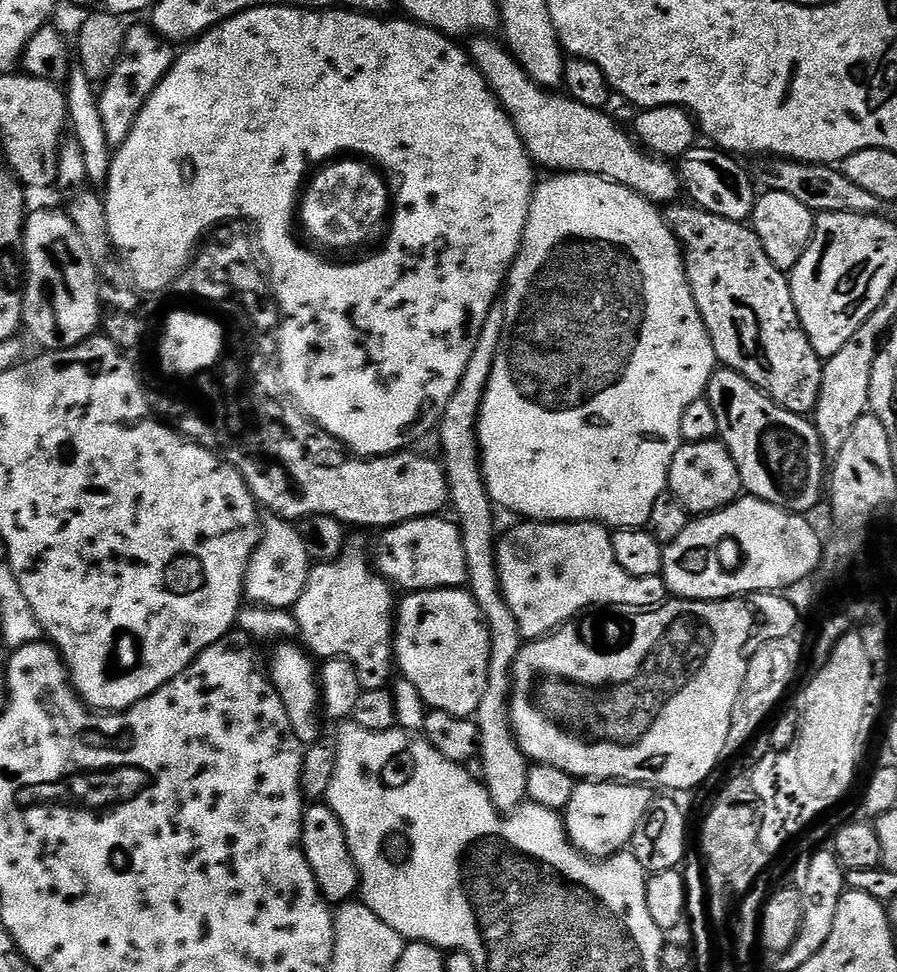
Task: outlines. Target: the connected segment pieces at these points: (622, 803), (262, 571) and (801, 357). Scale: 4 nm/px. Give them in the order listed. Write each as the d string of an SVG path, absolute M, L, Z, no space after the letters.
M607 780L577 783L567 808L563 809L562 812L564 830L568 834L568 839L572 841L572 845L579 852L584 853L589 858L606 860L609 856L625 851L631 845L632 836L638 830L638 826L642 822L646 810L652 805L653 799L653 789L646 788L642 784L622 784Z
M269 515L263 521L258 546L248 560L244 579L245 597L263 608L295 609L298 598L302 598L302 590L306 590L309 567L310 557L306 542L300 537L299 527L277 515Z
M688 202L673 203L667 209L666 219L684 253L686 278L690 282L698 314L702 314L702 322L710 334L717 361L723 367L742 374L778 406L799 416L815 413L824 360L814 346L810 346L810 338L806 338L802 330L789 277L778 270L770 258L766 258L766 250L762 250L756 231L747 223L710 214Z

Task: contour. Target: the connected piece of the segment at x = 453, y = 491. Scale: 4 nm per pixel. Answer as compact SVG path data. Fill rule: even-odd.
M493 306L490 314L486 314L486 322L482 322L482 330L474 346L474 354L470 354L470 362L466 362L466 374L462 374L462 382L458 382L458 390L450 394L450 402L446 402L446 410L438 425L440 448L444 451L442 467L448 483L448 498L451 507L453 509L456 507L454 520L460 526L462 546L466 550L466 570L468 571L466 588L472 593L478 610L484 616L484 624L488 628L490 670L486 678L486 690L482 694L482 702L478 702L474 719L480 735L478 759L482 766L482 783L487 788L496 811L501 814L516 811L528 800L530 767L528 757L518 746L516 735L512 733L512 719L508 713L508 698L512 694L512 663L520 653L522 637L516 619L500 589L500 579L496 569L498 531L496 532L495 514L497 513L494 511L494 505L484 481L484 470L480 467L478 435L480 407L488 389L490 374L494 370L505 322L506 314L503 307Z

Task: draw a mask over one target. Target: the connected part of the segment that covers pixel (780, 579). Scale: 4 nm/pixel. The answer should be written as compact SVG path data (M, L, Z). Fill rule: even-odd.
M745 495L709 516L693 519L676 541L664 549L662 579L673 597L681 600L730 600L752 592L785 590L792 583L809 579L824 557L822 537L804 514L788 512L755 496Z

